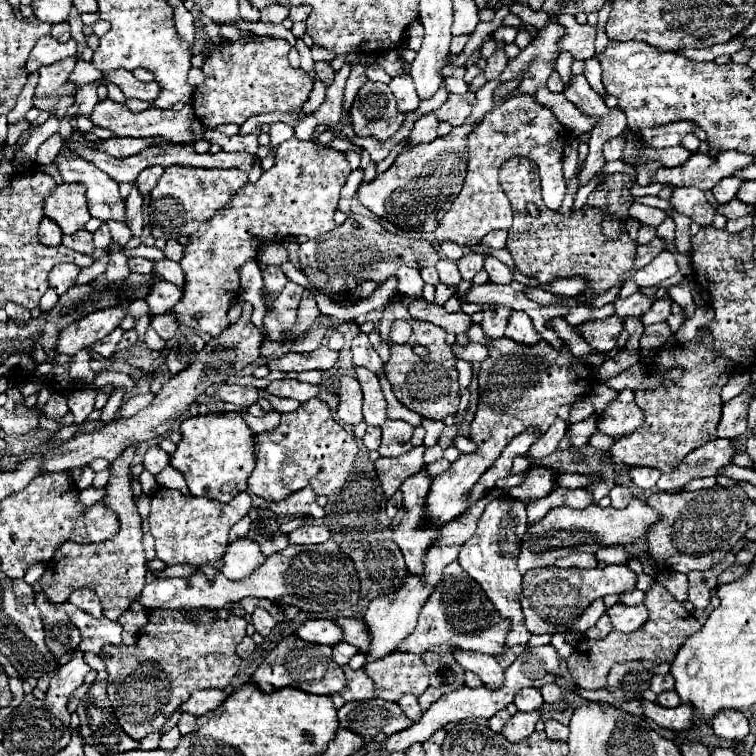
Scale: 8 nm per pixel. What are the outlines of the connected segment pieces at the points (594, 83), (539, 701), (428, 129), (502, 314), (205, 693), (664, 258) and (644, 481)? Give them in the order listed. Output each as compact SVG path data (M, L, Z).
M595 58L585 60L585 72L583 72L583 76L587 78L587 82L591 84L591 88L599 96L605 96L605 88L603 88L603 82L601 82L601 66L599 66L599 60L595 60Z
M525 688L515 696L513 704L521 712L533 712L533 710L539 710L543 706L543 696L537 688Z
M427 114L423 116L421 120L415 122L415 128L411 130L411 144L405 146L411 148L411 146L417 146L417 144L429 144L429 140L435 140L437 138L437 128L439 128L439 118L435 114Z
M483 306L483 322L481 328L489 338L501 338L505 332L505 326L509 322L511 308L509 306Z
M201 690L201 692L193 692L193 696L181 704L179 712L181 714L193 714L193 716L203 716L205 712L217 708L223 700L227 698L227 694L223 690Z
M661 252L657 258L653 258L645 268L641 268L635 274L635 284L639 288L645 286L659 286L663 280L667 280L669 276L673 276L677 272L677 264L675 264L675 256L671 252Z
M629 466L629 480L639 488L653 488L659 480L661 472L645 466Z

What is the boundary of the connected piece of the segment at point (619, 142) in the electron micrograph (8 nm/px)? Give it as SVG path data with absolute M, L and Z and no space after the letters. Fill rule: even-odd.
M617 136L617 138L607 140L605 146L603 146L605 160L619 160L621 154L623 154L623 148L625 148L625 138L623 136Z

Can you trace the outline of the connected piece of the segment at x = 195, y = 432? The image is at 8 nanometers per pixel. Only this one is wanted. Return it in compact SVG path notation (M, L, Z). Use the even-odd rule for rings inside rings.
M223 412L195 416L181 424L183 440L171 454L171 464L185 476L193 496L205 496L217 502L231 502L239 492L247 490L247 478L255 468L253 430L241 412Z

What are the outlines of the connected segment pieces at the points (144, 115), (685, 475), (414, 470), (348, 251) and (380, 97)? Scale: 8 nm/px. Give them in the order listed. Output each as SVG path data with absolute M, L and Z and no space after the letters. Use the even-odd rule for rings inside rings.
M101 100L97 106L95 106L95 112L91 114L91 122L95 126L101 126L101 128L107 128L111 132L115 132L117 136L135 136L135 138L147 138L147 136L159 136L159 138L165 138L169 142L175 142L175 144L193 144L195 138L191 136L191 118L193 118L193 108L191 104L187 102L183 110L175 112L175 110L159 110L159 108L147 108L139 114L133 114L125 104L119 104L119 102L113 102L113 100Z
M717 438L713 442L707 442L705 446L685 456L685 460L675 468L675 472L663 474L657 488L673 492L673 490L683 490L683 486L695 478L717 476L725 466L731 464L735 454L737 454L735 440Z
M417 446L403 456L375 460L377 476L383 484L383 490L385 490L387 498L391 498L409 476L415 476L423 470L423 466L425 466L423 452L425 452L425 446Z
M351 213L333 232L303 242L299 250L299 262L313 288L327 294L335 304L347 306L359 284L367 280L383 284L389 276L395 274L399 266L413 266L419 270L435 266L439 262L439 254L427 240L413 240L391 234L373 219Z
M369 80L359 90L351 106L351 126L357 136L387 140L399 130L403 122L405 114L397 110L395 96L387 84Z

